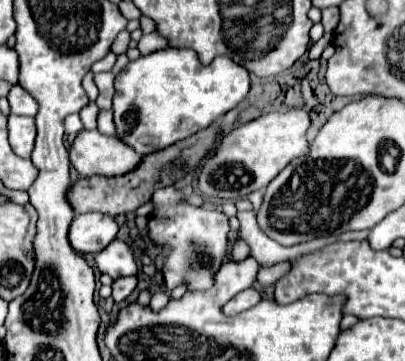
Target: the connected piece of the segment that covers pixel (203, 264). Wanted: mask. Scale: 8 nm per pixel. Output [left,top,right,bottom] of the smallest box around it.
[148,186,228,290]

